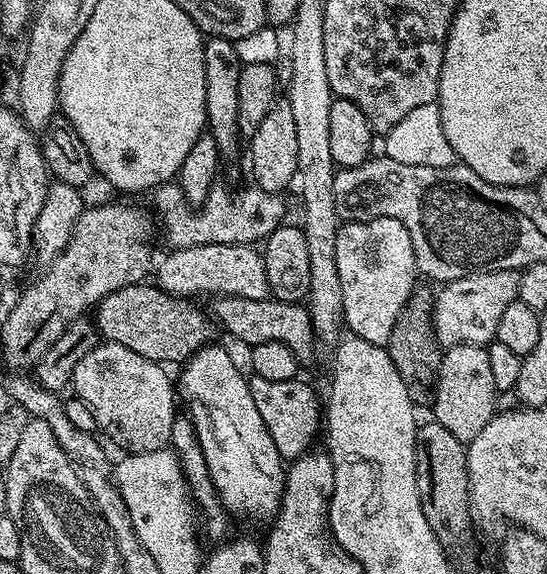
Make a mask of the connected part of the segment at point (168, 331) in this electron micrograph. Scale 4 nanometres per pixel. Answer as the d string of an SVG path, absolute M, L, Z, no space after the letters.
M147 285L126 286L99 299L99 305L93 310L98 337L104 343L116 342L124 345L146 360L160 364L186 363L196 350L212 341L212 319L206 313L203 315L194 306L194 301L166 294L158 285Z

